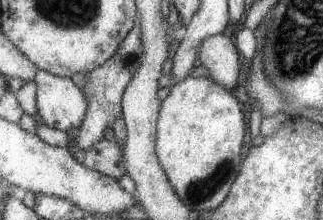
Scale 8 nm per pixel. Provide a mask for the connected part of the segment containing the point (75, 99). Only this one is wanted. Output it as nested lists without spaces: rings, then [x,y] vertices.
[[[41,69],[36,71],[33,80],[36,85],[35,105],[41,123],[46,127],[60,129],[65,133],[72,131],[72,129],[78,129],[84,121],[84,115],[86,115],[86,97],[81,89],[70,78],[55,76]]]

